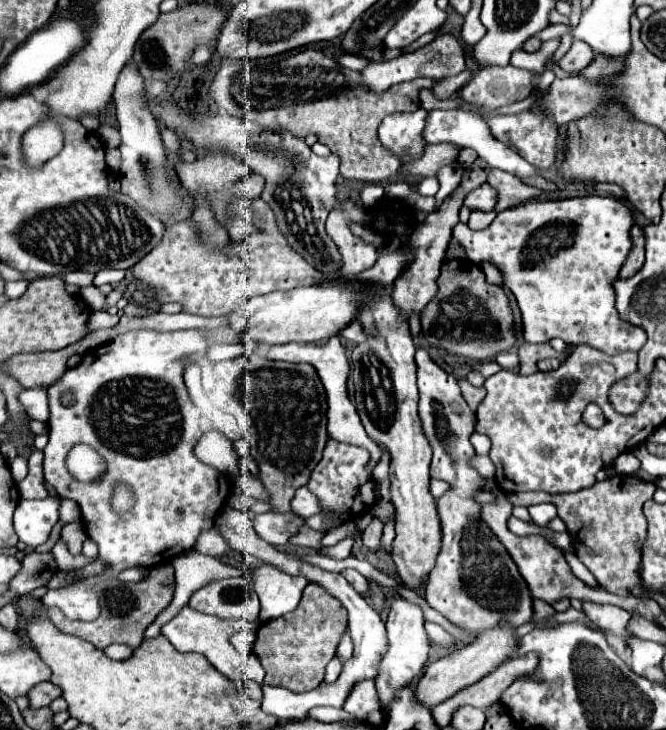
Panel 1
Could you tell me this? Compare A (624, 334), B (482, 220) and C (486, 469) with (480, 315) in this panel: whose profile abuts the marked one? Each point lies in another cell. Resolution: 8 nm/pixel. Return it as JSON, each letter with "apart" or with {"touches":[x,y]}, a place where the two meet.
{"A":{"touches":[472,261]},"B":"apart","C":"apart"}

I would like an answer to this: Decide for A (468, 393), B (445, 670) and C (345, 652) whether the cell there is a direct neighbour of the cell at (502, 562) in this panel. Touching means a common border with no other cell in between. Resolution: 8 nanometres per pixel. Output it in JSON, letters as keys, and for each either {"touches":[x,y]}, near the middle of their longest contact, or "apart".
{"A":{"touches":[463,396]},"B":{"touches":[495,627]},"C":"apart"}

